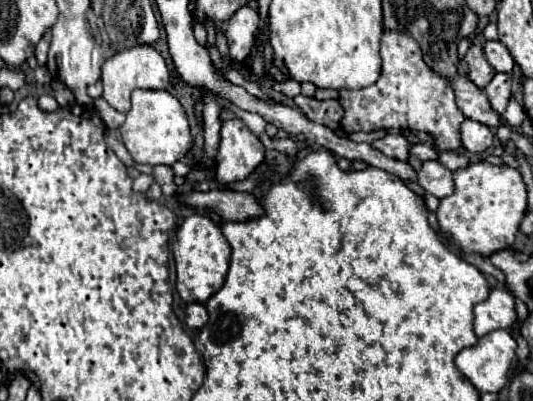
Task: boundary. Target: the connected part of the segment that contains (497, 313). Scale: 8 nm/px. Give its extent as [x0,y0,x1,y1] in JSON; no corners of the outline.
[475,288,515,338]

